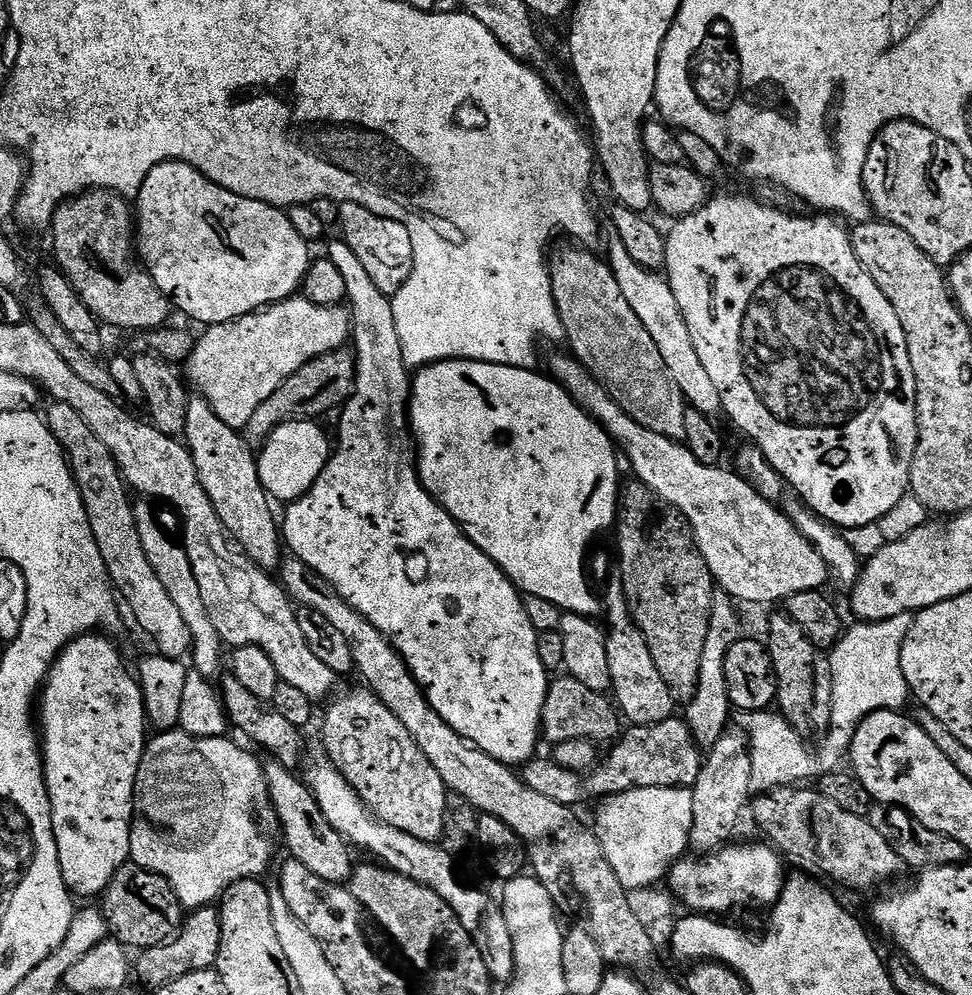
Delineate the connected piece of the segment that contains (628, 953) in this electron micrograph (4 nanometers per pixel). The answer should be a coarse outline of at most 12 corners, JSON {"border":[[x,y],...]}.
{"border":[[318,570],[278,580],[346,637],[355,671],[449,793],[498,818],[605,965],[657,945],[595,831],[442,722],[391,642]]}

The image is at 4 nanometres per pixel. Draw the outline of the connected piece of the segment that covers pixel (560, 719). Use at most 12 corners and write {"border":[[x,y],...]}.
{"border":[[567,674],[548,685],[540,731],[549,745],[602,746],[621,735],[605,693]]}

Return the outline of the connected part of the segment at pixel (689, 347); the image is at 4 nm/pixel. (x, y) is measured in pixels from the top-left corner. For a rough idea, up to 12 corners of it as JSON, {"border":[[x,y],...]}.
{"border":[[619,238],[606,263],[658,345],[685,401],[721,411],[690,330],[660,272],[638,266]]}

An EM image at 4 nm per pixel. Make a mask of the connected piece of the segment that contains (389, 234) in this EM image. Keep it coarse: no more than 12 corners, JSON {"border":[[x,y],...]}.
{"border":[[354,202],[339,235],[388,297],[410,278],[414,246],[402,222]]}

